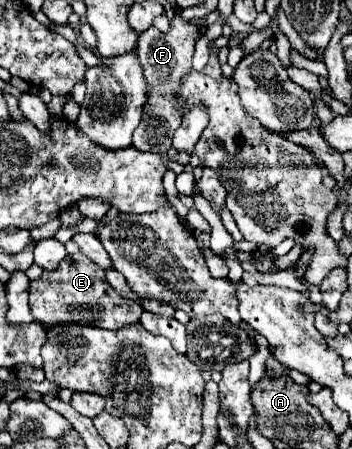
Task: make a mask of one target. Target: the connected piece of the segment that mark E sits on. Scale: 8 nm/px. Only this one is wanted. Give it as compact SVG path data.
M76 253L74 259L68 255L60 269L52 273L42 273L40 279L32 281L28 287L30 293L30 305L32 315L38 323L44 325L56 325L56 321L64 323L80 323L80 325L96 325L102 329L120 329L124 325L138 323L140 313L144 311L140 303L120 297L110 283L106 281L104 271L88 261L82 253Z

